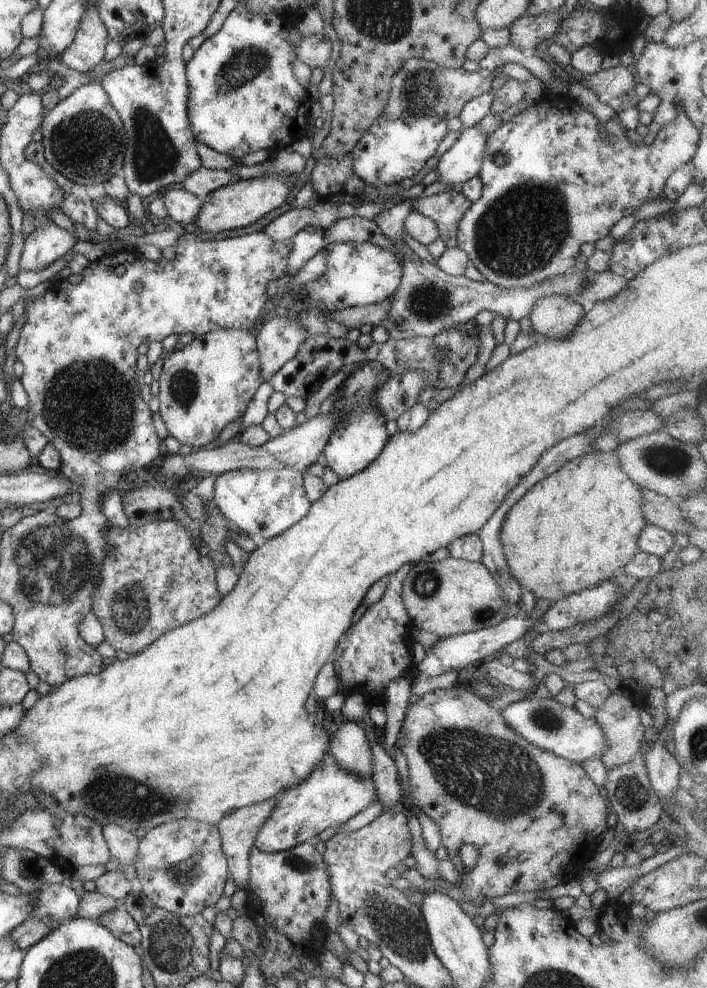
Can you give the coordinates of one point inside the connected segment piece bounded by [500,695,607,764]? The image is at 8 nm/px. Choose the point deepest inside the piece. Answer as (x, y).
(545, 723)

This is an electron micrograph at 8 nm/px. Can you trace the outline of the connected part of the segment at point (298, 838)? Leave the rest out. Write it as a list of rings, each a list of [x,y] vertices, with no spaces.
[[[331,753],[323,758],[323,763],[306,780],[280,792],[276,800],[271,815],[258,831],[254,843],[254,847],[265,853],[289,851],[292,847],[319,836],[327,828],[339,827],[358,812],[379,802],[372,777],[362,778],[347,771],[333,760]]]

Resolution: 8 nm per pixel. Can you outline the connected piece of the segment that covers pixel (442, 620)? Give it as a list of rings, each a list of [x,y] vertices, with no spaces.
[[[447,556],[441,561],[413,563],[405,576],[402,596],[412,627],[429,630],[442,639],[479,631],[506,618],[501,586],[480,561]]]

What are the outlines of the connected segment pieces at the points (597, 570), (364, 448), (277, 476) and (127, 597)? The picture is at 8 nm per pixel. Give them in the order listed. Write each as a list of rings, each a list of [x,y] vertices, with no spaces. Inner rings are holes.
[[[595,450],[589,455],[569,460],[562,468],[559,468],[551,475],[545,476],[539,480],[533,487],[530,487],[508,511],[508,514],[502,521],[500,527],[500,542],[502,543],[502,550],[504,558],[510,574],[516,579],[516,582],[521,586],[522,590],[530,590],[537,598],[544,598],[550,603],[558,602],[565,596],[580,592],[582,589],[589,589],[595,587],[601,582],[610,581],[619,571],[622,571],[625,564],[639,551],[637,540],[638,535],[643,531],[643,528],[648,524],[647,520],[641,511],[641,492],[644,491],[636,483],[634,483],[625,472],[620,468],[617,452],[612,451],[605,453]]]
[[[368,361],[362,366],[355,367],[334,392],[336,400],[333,408],[341,411],[344,418],[334,427],[323,448],[323,456],[340,479],[350,478],[353,474],[368,468],[390,438],[386,430],[387,420],[374,402],[377,391],[387,382],[390,375],[391,372],[378,361]]]
[[[295,468],[282,470],[236,469],[217,476],[213,502],[231,522],[231,527],[246,534],[258,534],[268,540],[296,524],[311,507],[303,485],[305,472]]]
[[[167,518],[164,520],[155,520],[140,526],[128,525],[125,528],[112,525],[110,522],[109,529],[105,532],[105,538],[109,543],[107,546],[109,551],[107,552],[105,559],[101,562],[101,577],[91,592],[91,610],[96,615],[96,618],[100,620],[100,624],[103,626],[105,641],[110,644],[110,646],[113,646],[116,651],[123,650],[129,655],[138,654],[168,631],[185,625],[186,623],[189,623],[198,617],[204,616],[221,601],[218,593],[218,587],[216,586],[217,564],[214,563],[215,560],[210,555],[206,554],[203,549],[197,548],[195,542],[191,539],[187,528],[183,527],[183,524],[178,519]]]

